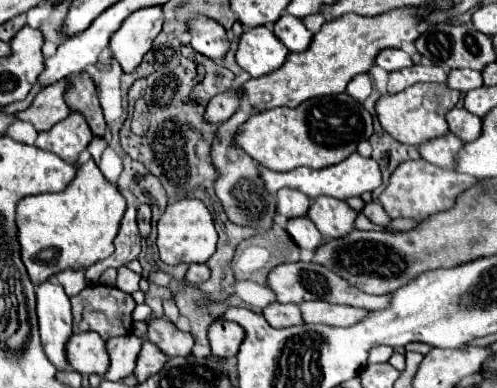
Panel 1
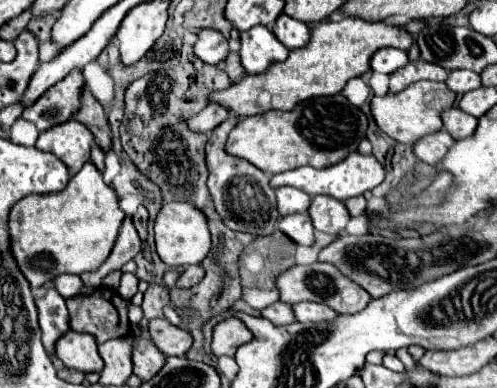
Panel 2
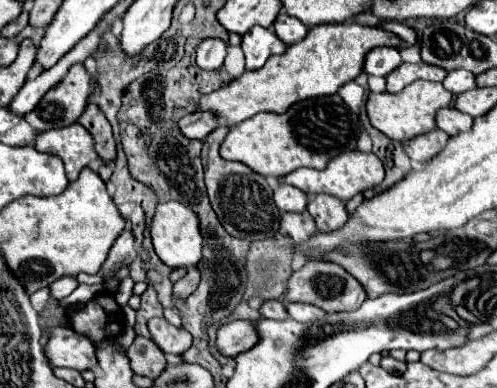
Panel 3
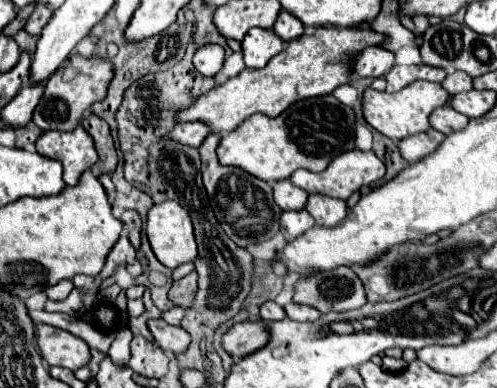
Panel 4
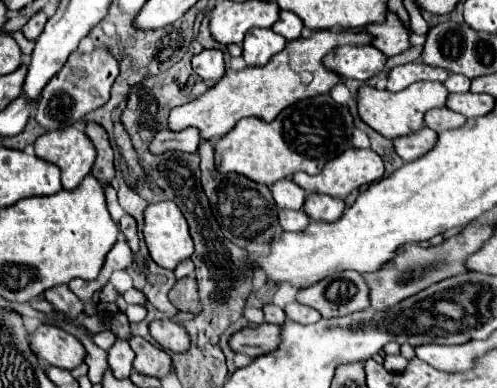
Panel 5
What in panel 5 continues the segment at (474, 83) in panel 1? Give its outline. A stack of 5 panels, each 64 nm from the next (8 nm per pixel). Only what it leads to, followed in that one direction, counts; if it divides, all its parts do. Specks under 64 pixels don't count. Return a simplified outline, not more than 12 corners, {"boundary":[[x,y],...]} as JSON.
{"boundary":[[450,74],[444,82],[448,92],[468,92],[470,78]]}

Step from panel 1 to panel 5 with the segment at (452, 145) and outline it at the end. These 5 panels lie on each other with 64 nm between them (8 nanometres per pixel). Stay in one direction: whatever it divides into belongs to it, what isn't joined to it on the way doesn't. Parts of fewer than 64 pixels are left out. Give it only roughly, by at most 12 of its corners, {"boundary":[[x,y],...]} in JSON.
{"boundary":[[422,128],[394,140],[394,150],[412,162],[434,148],[438,134]]}

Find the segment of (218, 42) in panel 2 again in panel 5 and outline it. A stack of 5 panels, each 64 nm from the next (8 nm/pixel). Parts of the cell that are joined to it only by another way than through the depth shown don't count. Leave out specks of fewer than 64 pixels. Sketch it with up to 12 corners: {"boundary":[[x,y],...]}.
{"boundary":[[222,50],[192,56],[194,70],[208,82],[224,76]]}

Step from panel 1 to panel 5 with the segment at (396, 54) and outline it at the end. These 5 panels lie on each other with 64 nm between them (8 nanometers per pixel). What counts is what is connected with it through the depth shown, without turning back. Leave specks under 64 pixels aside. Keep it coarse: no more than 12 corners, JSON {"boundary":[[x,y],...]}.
{"boundary":[[340,46],[324,64],[342,78],[378,76],[388,56],[370,46]]}

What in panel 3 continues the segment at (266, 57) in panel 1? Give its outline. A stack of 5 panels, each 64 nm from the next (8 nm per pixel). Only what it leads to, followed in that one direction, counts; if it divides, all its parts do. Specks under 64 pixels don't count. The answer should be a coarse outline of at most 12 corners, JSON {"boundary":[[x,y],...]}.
{"boundary":[[268,28],[242,36],[246,70],[260,70],[286,46]]}

